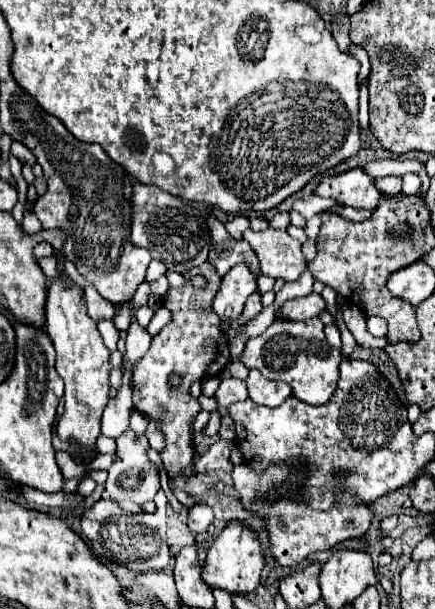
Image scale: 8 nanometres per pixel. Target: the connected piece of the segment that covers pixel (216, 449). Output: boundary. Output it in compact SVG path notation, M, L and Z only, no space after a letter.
M218 440L210 446L210 450L204 456L198 456L192 464L196 474L206 474L208 470L226 470L230 472L234 466L230 464L230 442Z

